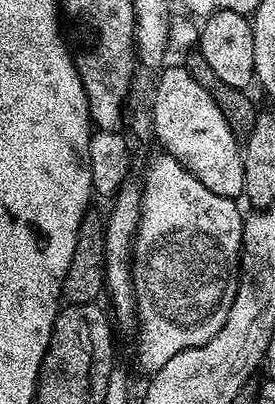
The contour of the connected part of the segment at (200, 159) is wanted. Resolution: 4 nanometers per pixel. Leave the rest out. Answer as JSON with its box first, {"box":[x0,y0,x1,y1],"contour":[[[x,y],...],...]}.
{"box":[148,66,244,197],"contour":[[[184,66],[163,67],[157,76],[154,105],[149,105],[148,111],[152,117],[152,136],[162,143],[161,151],[176,157],[196,179],[212,190],[212,194],[241,197],[244,186],[242,148],[232,130],[228,130],[224,114],[220,114],[216,102],[212,102],[212,94],[208,94]]]}

